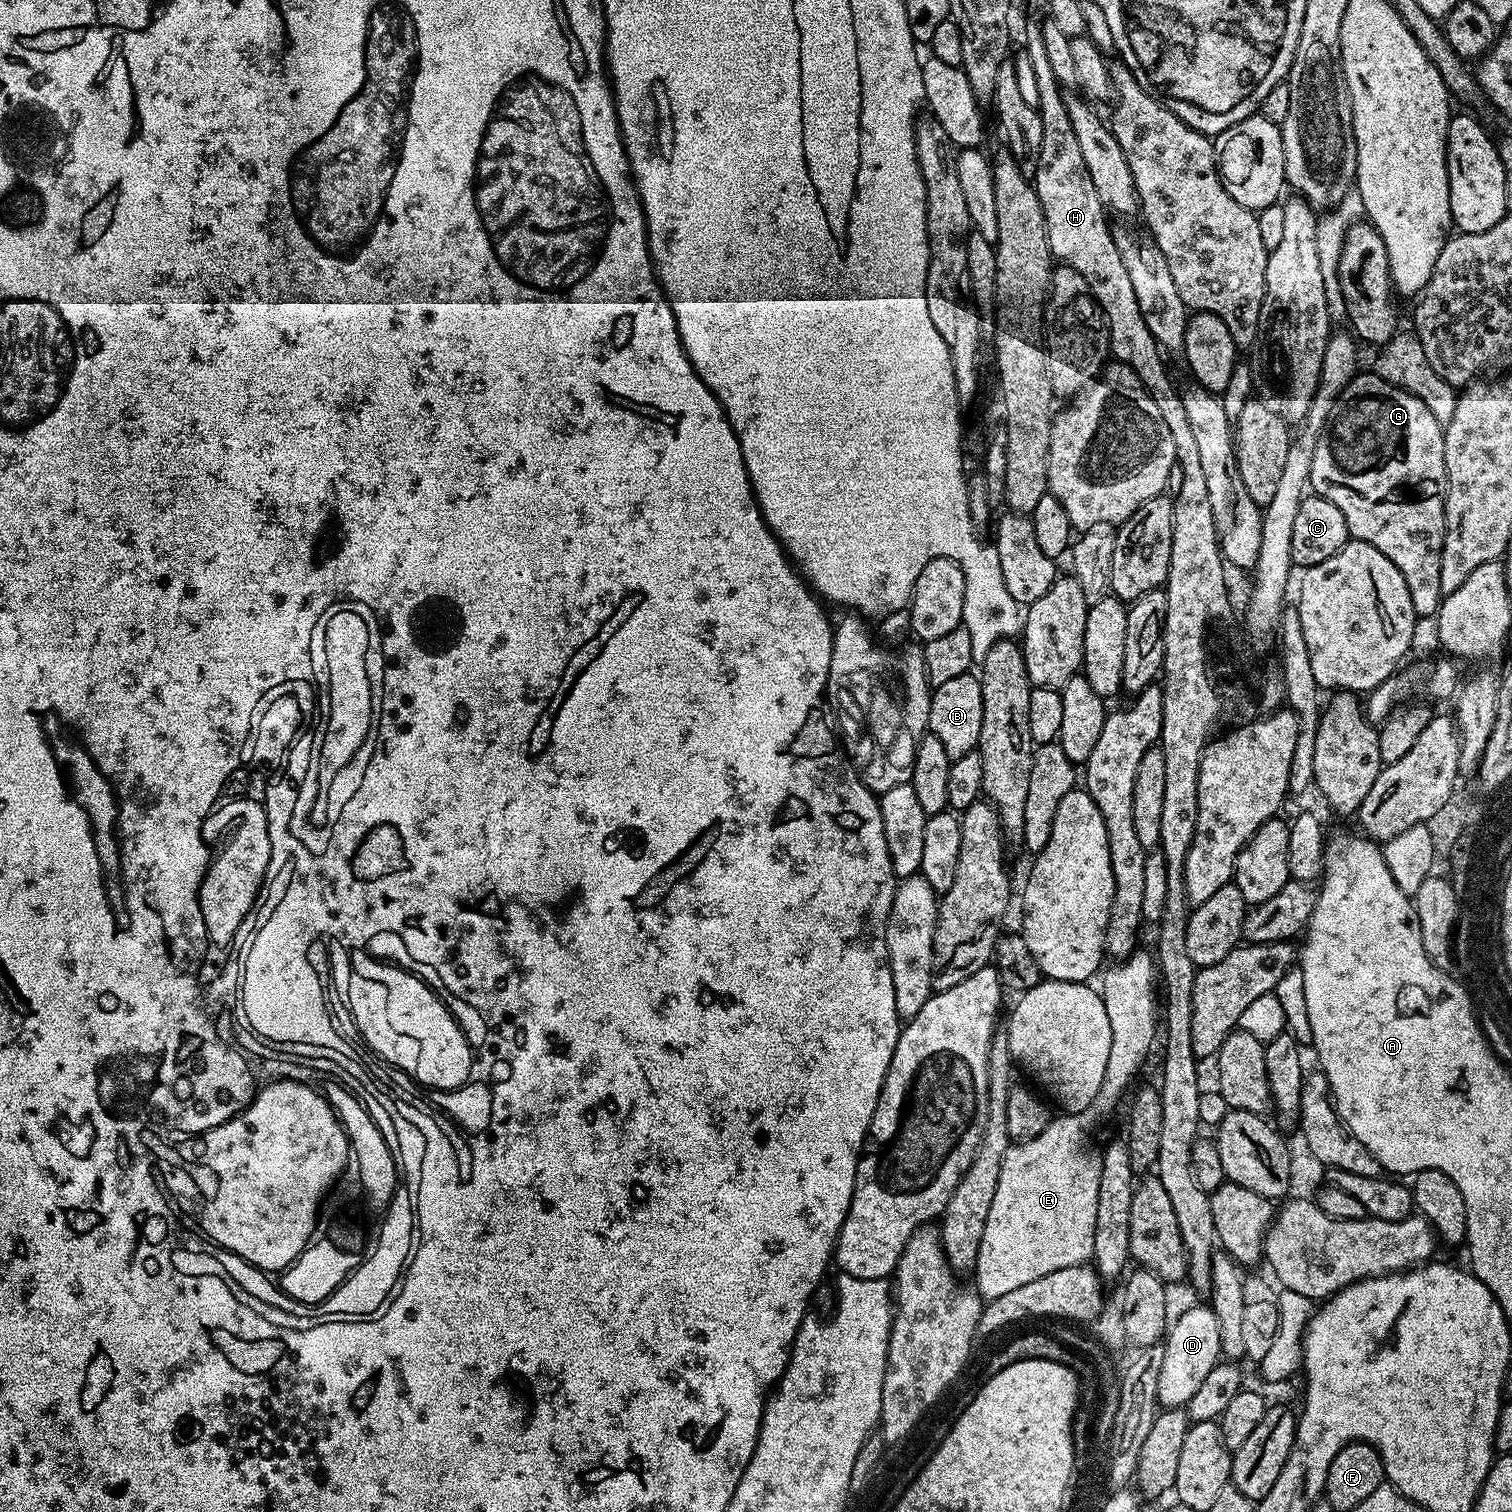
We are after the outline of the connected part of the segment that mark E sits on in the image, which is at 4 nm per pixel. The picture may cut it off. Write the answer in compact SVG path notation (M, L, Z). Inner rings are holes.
M1137 950L1111 966L1113 968L1108 973L1103 973L1104 985L1098 988L1110 1018L1110 1059L1106 1061L1106 1074L1102 1074L1102 1086L1094 1102L1085 1112L1057 1115L1048 1123L1046 1130L1034 1138L1009 1144L1006 1158L1002 1158L998 1191L994 1194L994 1203L990 1205L990 1218L986 1218L986 1234L982 1234L974 1271L974 1287L985 1301L1002 1298L1002 1294L1010 1294L1010 1290L1018 1290L1018 1286L1026 1286L1026 1282L1046 1278L1046 1274L1054 1274L1054 1270L1087 1265L1092 1260L1100 1161L1097 1153L1088 1149L1088 1135L1103 1116L1115 1110L1124 1088L1133 1087L1132 1079L1139 1074L1144 1059L1152 1052L1156 1024L1158 1028L1158 965L1153 953Z

